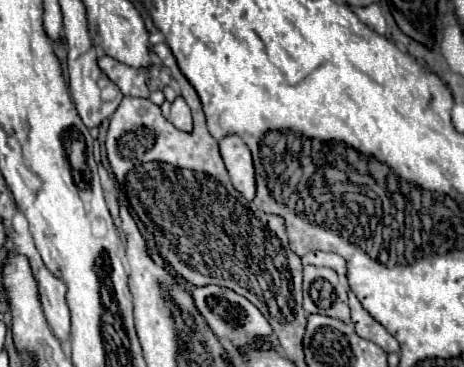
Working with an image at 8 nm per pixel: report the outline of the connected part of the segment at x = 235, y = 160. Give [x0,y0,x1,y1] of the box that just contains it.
[218,135,256,201]

